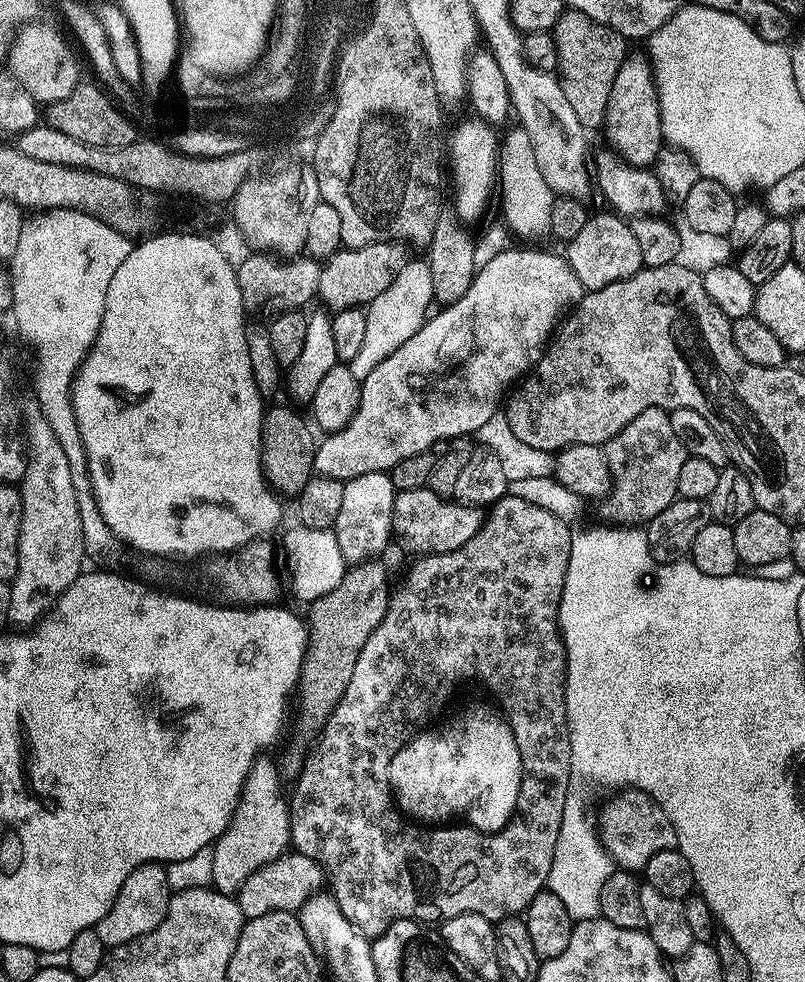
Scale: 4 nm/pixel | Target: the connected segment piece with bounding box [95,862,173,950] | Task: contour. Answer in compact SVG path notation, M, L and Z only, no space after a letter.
M163 863L143 864L138 866L122 882L122 890L118 890L118 898L106 910L106 914L96 923L98 938L102 938L105 949L111 950L126 942L134 942L134 938L142 938L142 934L150 934L166 918L166 910L170 906L173 891L168 885L168 869Z

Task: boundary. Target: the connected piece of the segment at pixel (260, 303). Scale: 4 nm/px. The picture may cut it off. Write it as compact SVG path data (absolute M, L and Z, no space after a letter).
M253 251L252 256L245 258L241 264L235 265L238 286L242 290L242 298L249 309L269 308L269 313L300 310L313 299L317 299L320 291L321 261L312 259L307 254L295 258L281 258L267 252Z

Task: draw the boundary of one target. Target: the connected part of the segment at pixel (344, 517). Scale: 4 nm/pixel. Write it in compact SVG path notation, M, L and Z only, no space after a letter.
M389 473L362 474L359 478L345 481L342 508L338 513L334 531L338 538L338 550L342 550L349 565L379 557L380 551L387 546L388 539L393 539L392 511L396 493Z

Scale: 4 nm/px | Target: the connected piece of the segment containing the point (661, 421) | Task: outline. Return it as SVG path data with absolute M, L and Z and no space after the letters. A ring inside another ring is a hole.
M663 408L642 410L634 422L627 424L618 434L614 434L602 445L604 457L614 477L614 497L616 496L616 516L625 520L625 525L640 526L654 519L666 506L678 499L678 478L682 475L682 462L686 462L688 451L682 446L678 434L674 434L674 426L670 426L670 415Z

